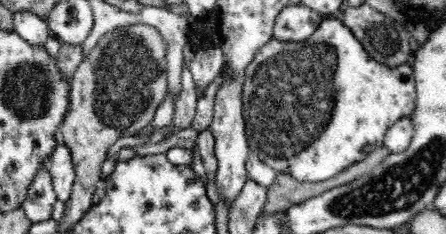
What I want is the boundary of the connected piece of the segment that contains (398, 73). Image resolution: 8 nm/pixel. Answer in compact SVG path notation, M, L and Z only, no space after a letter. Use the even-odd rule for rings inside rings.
M328 16L320 23L320 28L312 34L310 40L305 42L280 42L275 38L265 46L258 49L252 62L246 67L245 81L243 86L244 118L247 143L250 153L256 155L266 165L274 168L276 172L288 174L298 182L322 182L338 176L351 164L360 162L372 154L383 142L386 131L404 117L412 118L416 112L417 91L415 90L415 74L412 63L398 64L390 68L374 60L354 34L345 26L340 19Z

